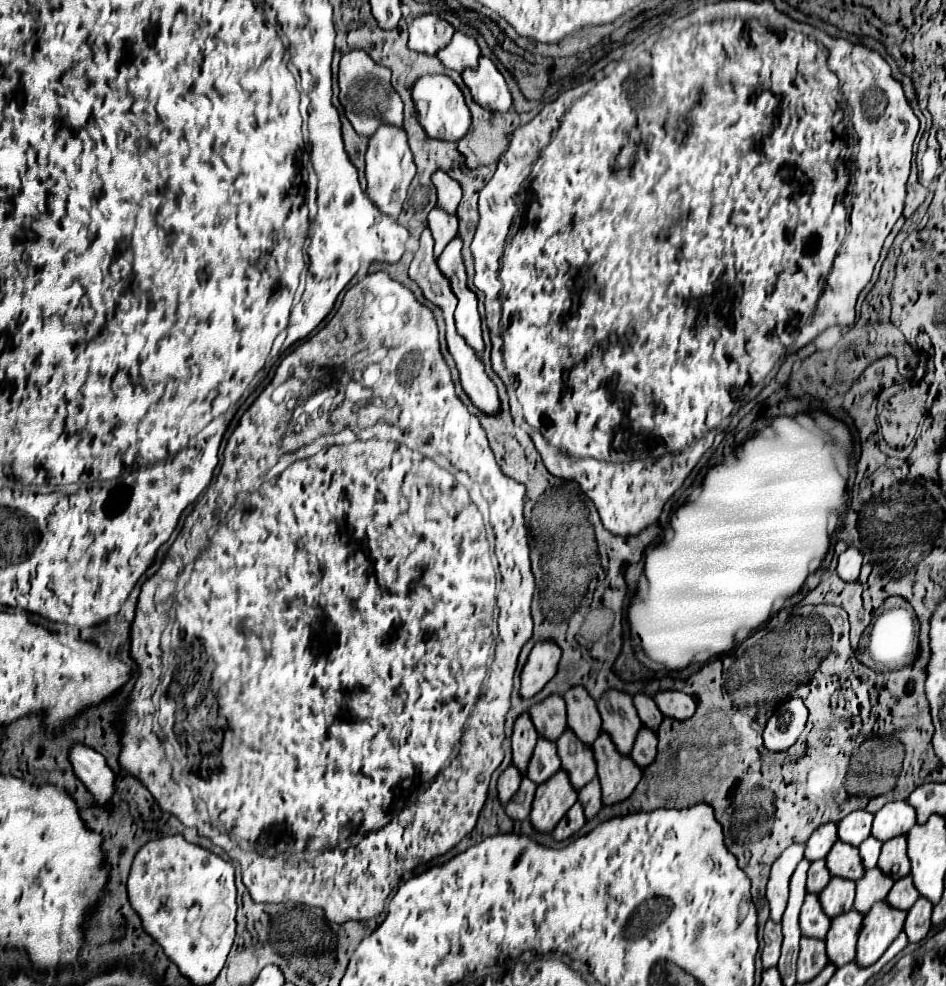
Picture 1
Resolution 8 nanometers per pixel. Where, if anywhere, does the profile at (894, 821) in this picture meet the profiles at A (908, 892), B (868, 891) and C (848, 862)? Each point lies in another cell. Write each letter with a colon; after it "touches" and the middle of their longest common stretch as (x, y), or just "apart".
A: apart
B: apart
C: apart

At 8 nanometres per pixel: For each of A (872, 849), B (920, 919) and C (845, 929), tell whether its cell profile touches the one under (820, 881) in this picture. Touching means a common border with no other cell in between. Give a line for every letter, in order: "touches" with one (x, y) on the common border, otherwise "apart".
A: apart
B: apart
C: apart

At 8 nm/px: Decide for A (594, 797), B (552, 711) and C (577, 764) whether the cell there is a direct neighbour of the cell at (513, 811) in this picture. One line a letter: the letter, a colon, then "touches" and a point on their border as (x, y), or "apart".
A: apart
B: apart
C: apart

